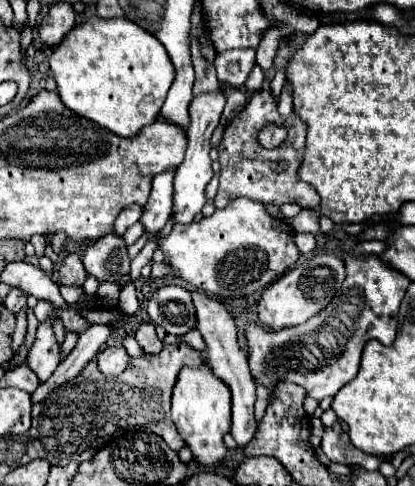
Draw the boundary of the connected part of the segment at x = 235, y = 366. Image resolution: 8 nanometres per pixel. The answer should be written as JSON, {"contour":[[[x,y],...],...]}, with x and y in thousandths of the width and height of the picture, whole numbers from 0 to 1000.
{"contour":[[[467,595],[463,599],[463,623],[472,636],[472,677],[487,685],[496,710],[501,710],[501,751],[511,755],[520,776],[535,776],[535,784],[549,788],[559,800],[559,879],[554,895],[569,903],[573,920],[593,920],[598,907],[612,899],[617,887],[617,862],[612,862],[612,825],[617,825],[617,788],[612,776],[602,772],[598,755],[598,730],[578,714],[569,698],[569,669],[564,652],[545,640],[545,632],[525,619],[501,611],[492,599]]]}

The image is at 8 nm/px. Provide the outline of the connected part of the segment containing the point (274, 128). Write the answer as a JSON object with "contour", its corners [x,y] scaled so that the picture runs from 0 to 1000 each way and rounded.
{"contour":[[[646,253],[636,257],[627,270],[622,270],[622,294],[636,302],[636,307],[660,307],[670,298],[680,298],[689,290],[689,261],[684,257],[660,257],[660,253]]]}

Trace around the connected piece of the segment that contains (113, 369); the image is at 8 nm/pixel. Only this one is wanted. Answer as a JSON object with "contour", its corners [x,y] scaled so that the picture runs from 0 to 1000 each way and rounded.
{"contour":[[[255,714],[236,730],[236,755],[255,772],[289,772],[304,763],[308,751],[313,751],[313,730],[304,726],[299,714],[289,714],[289,718],[284,714]]]}

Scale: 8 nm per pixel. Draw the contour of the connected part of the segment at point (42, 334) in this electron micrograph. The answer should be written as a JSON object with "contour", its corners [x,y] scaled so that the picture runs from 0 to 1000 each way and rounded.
{"contour":[[[130,632],[130,644],[96,665],[92,681],[87,681],[87,702],[67,726],[67,755],[92,772],[96,784],[111,784],[130,759],[145,747],[145,706],[135,702],[135,689],[125,681],[130,660],[140,656],[140,632]]]}

